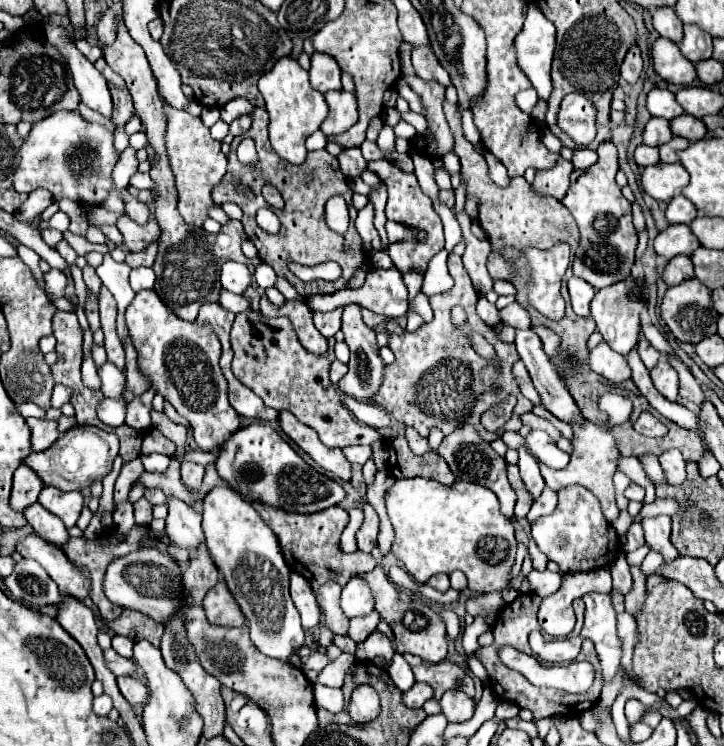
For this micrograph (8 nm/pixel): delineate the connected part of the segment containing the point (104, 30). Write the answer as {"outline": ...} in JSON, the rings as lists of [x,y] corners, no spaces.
{"outline":[[[122,2],[108,8],[108,12],[100,18],[96,30],[98,30],[98,38],[100,38],[102,44],[108,46],[108,44],[112,44],[116,40],[116,20],[114,18],[120,16],[120,14],[122,14]]]}

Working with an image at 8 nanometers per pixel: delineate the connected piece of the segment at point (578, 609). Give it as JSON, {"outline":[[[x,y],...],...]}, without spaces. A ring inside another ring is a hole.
{"outline":[[[582,598],[575,599],[572,603],[572,606],[575,616],[578,618],[572,634],[578,636],[578,634],[580,634],[580,630],[582,630],[582,624],[584,624],[584,602],[582,602]]]}

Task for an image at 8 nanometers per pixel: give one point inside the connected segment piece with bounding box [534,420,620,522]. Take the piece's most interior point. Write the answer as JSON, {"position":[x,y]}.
{"position":[592,464]}

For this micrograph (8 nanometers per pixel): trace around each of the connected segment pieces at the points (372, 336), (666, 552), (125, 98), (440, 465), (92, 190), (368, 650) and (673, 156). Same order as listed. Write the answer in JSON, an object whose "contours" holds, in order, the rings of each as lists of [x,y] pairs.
{"contours":[[[[346,306],[344,308],[342,332],[344,332],[346,344],[350,348],[350,362],[348,362],[348,374],[338,382],[338,388],[356,400],[370,400],[378,392],[378,388],[384,380],[384,366],[386,364],[378,354],[380,348],[376,344],[376,332],[362,322],[360,306]]],[[[656,516],[656,518],[646,518],[642,522],[644,528],[644,538],[650,550],[660,552],[664,558],[664,564],[674,562],[680,554],[670,542],[670,516]]],[[[98,58],[96,64],[94,64],[102,74],[104,78],[108,80],[108,86],[110,86],[110,94],[112,94],[112,100],[114,100],[114,114],[112,114],[112,122],[116,126],[124,126],[132,112],[134,112],[134,106],[132,106],[132,96],[124,84],[124,80],[106,64],[104,58]]],[[[404,436],[398,438],[390,438],[386,440],[388,450],[394,452],[396,458],[388,458],[388,470],[396,472],[396,476],[400,478],[416,478],[416,476],[424,476],[424,478],[432,478],[438,480],[440,484],[450,486],[456,476],[450,472],[448,464],[442,460],[442,456],[428,452],[424,456],[416,456],[410,448]]],[[[76,110],[54,112],[36,122],[20,148],[20,166],[14,172],[14,188],[32,192],[46,188],[54,200],[70,198],[80,206],[102,206],[112,192],[112,168],[120,160],[112,132],[102,124],[86,122]]],[[[374,632],[374,634],[368,636],[364,642],[357,644],[355,656],[356,658],[360,658],[360,660],[372,660],[376,656],[384,656],[386,660],[392,662],[394,646],[392,646],[392,642],[390,642],[384,634]]],[[[676,136],[670,142],[666,142],[666,144],[660,146],[660,160],[668,162],[668,164],[670,162],[678,162],[678,152],[684,150],[684,148],[688,148],[688,146],[690,146],[690,140],[684,140],[684,138]]]]}

